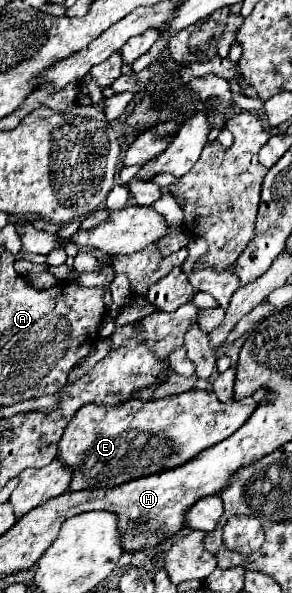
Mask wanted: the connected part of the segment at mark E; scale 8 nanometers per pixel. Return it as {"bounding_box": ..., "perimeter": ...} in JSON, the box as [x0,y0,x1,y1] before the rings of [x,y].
{"bounding_box":[57,390,265,490],"perimeter":[[[191,390],[149,402],[133,398],[113,408],[95,404],[81,406],[67,424],[57,454],[57,458],[73,472],[69,490],[113,488],[141,476],[177,468],[195,458],[201,450],[215,446],[237,432],[263,398],[265,390],[259,390],[243,400],[223,404],[213,392]]]}

